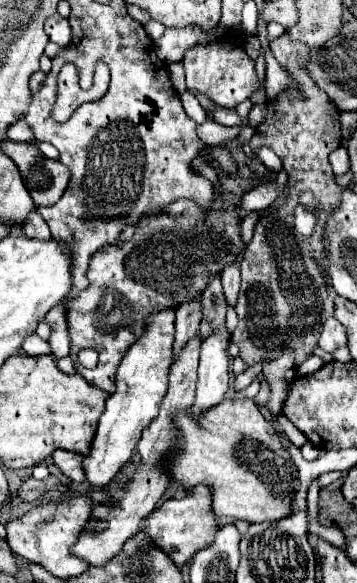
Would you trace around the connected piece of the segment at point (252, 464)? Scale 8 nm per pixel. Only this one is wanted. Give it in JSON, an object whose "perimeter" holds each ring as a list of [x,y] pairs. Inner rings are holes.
{"perimeter":[[[226,398],[208,410],[198,424],[188,412],[180,412],[176,424],[186,440],[186,448],[170,456],[166,464],[170,476],[186,490],[192,490],[196,484],[208,484],[214,490],[212,508],[216,516],[230,516],[250,524],[290,516],[290,504],[294,502],[294,492],[298,492],[298,470],[282,448],[278,432],[252,400]]]}

